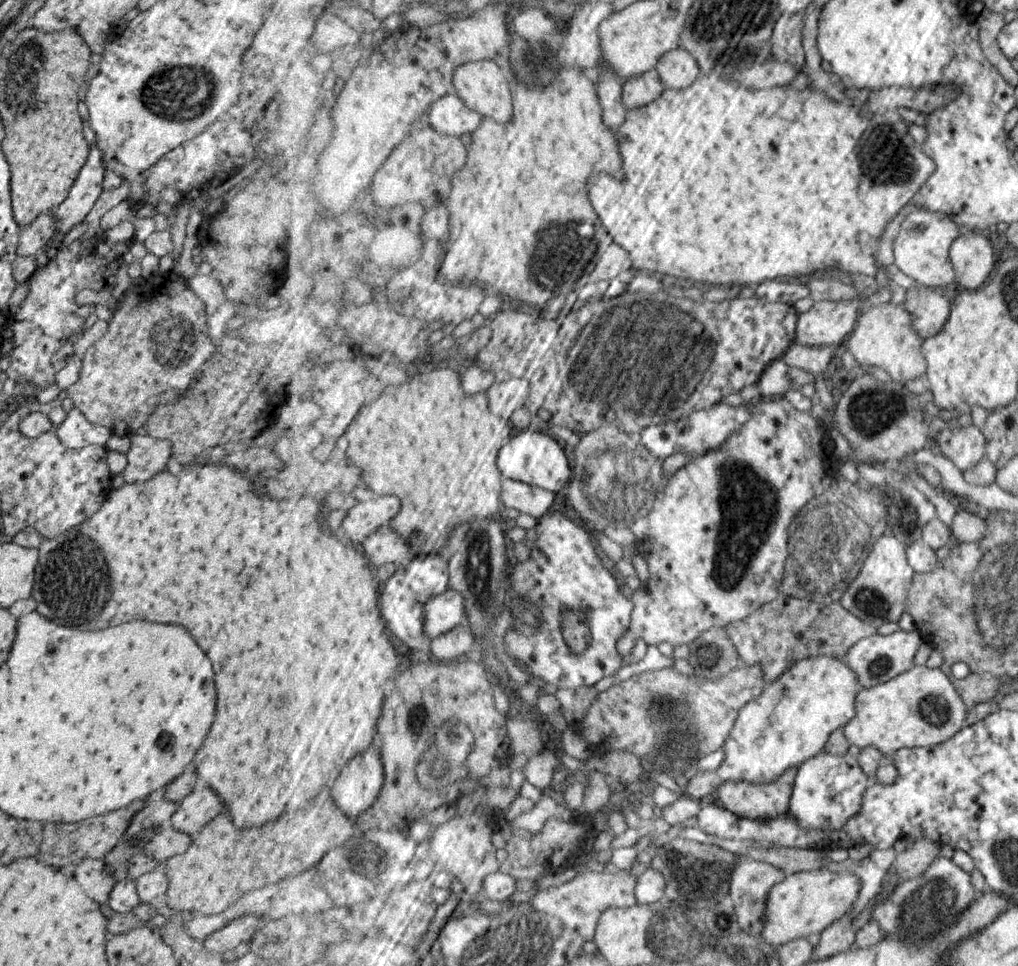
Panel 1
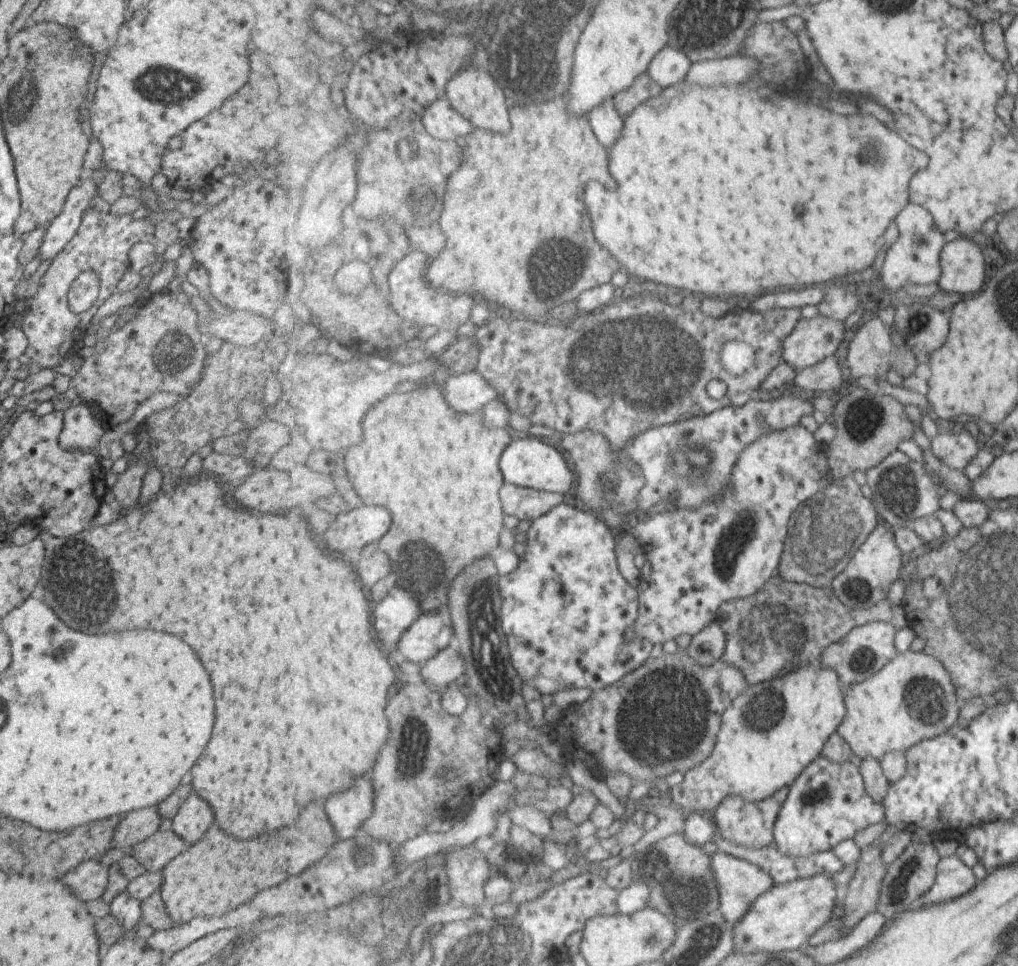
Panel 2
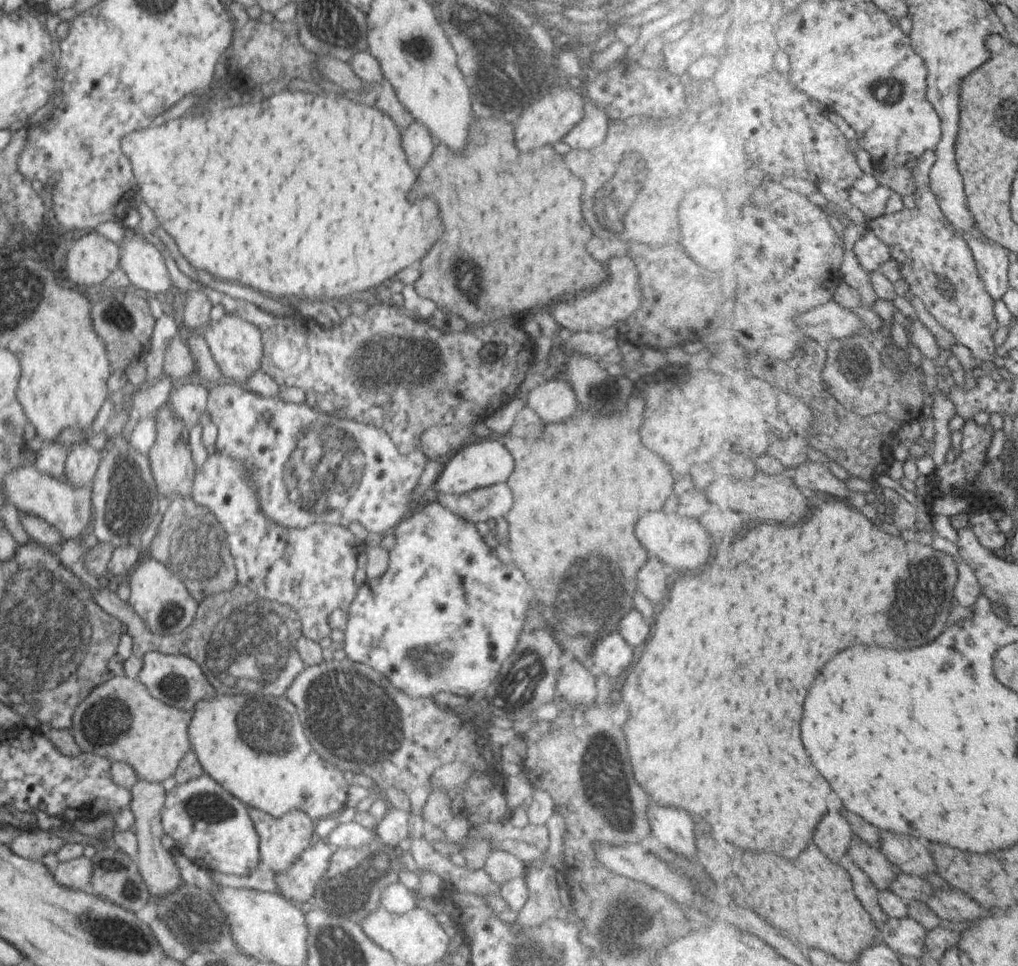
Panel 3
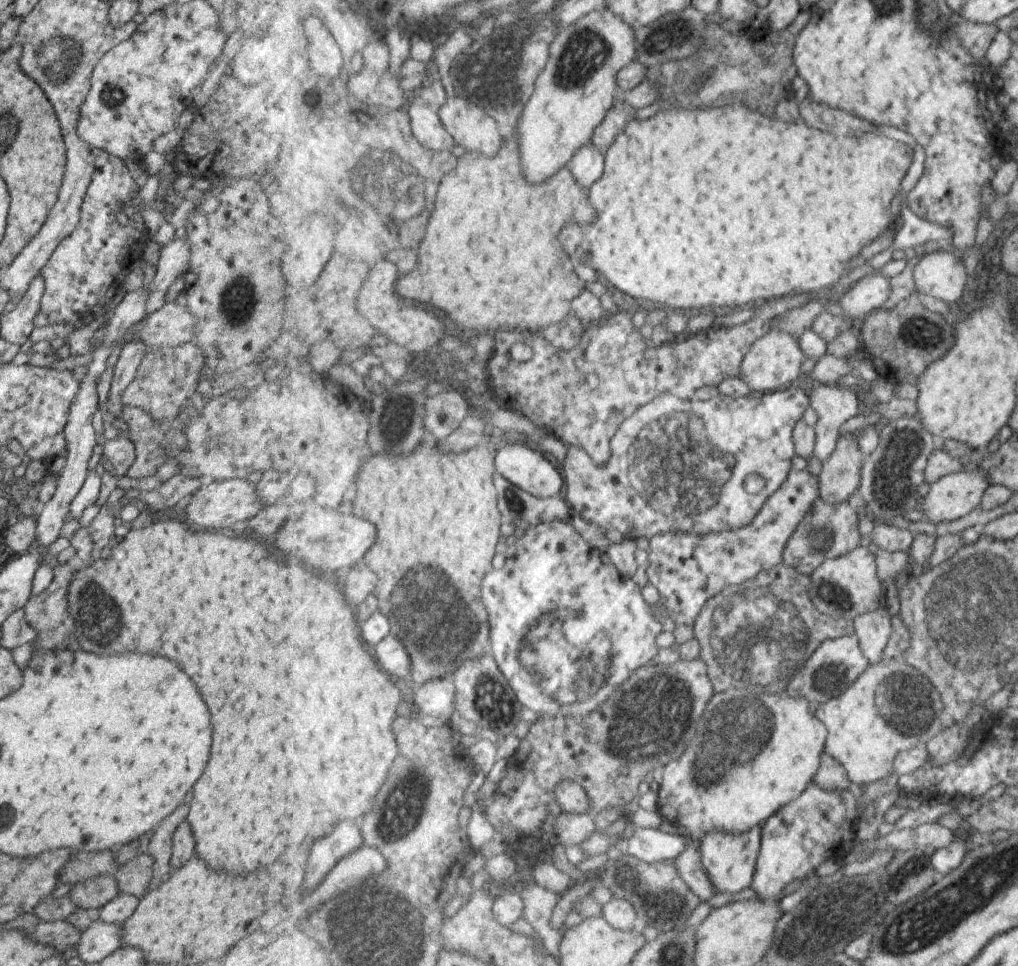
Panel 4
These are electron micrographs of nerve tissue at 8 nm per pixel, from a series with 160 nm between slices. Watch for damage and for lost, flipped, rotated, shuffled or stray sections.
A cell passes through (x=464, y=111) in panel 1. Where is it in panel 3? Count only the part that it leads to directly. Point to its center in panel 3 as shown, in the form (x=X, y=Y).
(x=588, y=133)

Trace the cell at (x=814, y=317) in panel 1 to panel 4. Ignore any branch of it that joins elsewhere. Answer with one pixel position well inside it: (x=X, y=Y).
(x=776, y=361)

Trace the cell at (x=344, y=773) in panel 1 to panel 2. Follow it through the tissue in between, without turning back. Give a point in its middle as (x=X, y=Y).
(x=350, y=811)

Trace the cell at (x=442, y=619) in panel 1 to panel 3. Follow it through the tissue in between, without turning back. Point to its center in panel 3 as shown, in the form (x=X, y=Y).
(x=611, y=655)

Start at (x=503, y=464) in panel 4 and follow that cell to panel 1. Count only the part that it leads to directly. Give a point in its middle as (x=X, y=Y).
(x=531, y=457)

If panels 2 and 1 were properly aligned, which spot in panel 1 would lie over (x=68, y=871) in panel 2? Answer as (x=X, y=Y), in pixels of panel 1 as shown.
(x=60, y=874)

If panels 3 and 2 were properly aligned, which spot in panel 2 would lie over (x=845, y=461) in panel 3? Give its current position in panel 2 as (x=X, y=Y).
(x=175, y=459)

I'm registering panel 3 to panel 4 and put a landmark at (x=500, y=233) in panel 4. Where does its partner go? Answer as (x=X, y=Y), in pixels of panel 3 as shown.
(x=516, y=234)

